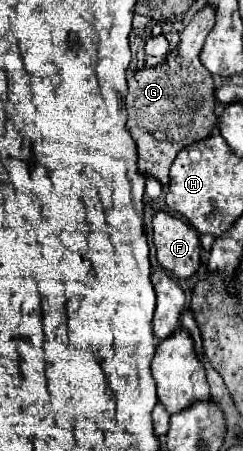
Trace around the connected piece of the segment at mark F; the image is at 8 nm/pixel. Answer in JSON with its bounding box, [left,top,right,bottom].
[154,211,200,279]

